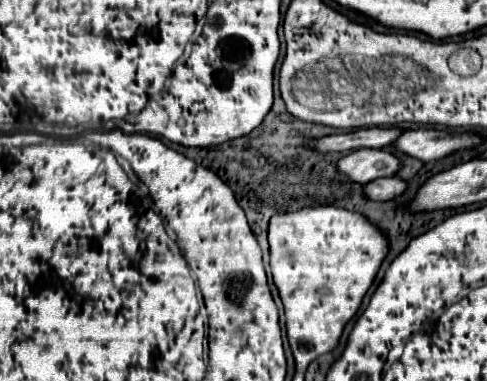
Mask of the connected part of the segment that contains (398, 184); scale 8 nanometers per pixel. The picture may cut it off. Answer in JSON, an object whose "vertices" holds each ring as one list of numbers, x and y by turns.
{"vertices":[[389,176,389,178,371,180,369,184,365,184,363,186,363,194,369,200,391,200,391,198,399,196,405,188,407,188,407,184,401,178]]}

